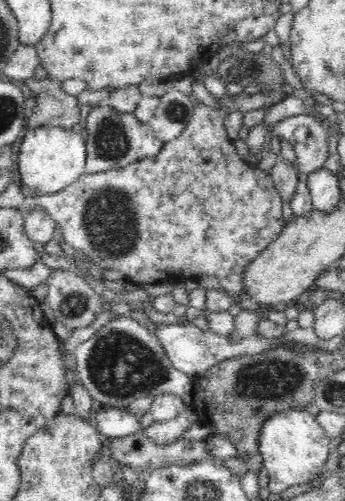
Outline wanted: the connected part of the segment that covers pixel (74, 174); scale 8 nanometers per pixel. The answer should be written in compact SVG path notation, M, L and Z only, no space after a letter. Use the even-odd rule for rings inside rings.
M43 126L29 129L19 147L18 170L24 186L42 195L59 193L86 173L87 142L77 128Z

